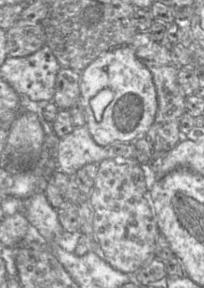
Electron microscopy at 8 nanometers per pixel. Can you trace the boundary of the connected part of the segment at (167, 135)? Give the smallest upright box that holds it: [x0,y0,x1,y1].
[130,32,186,167]

